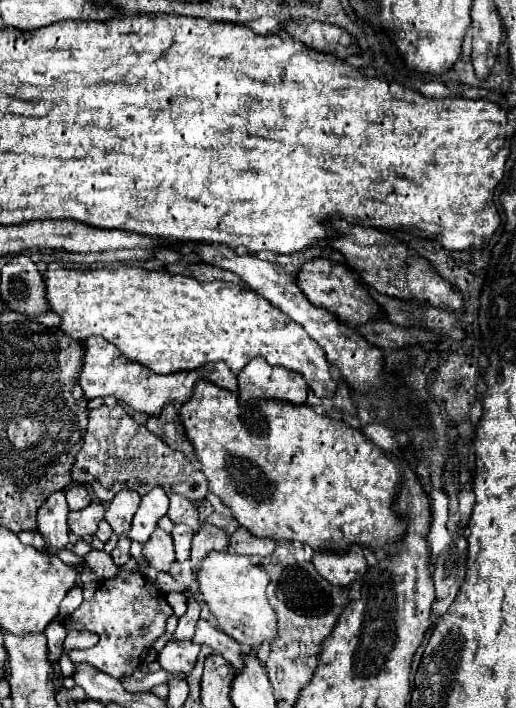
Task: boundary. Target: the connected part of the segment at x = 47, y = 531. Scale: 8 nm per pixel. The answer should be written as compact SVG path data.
M54 492L44 502L42 510L38 510L38 532L42 534L46 542L46 554L56 556L60 550L68 546L68 504L64 498L64 492Z

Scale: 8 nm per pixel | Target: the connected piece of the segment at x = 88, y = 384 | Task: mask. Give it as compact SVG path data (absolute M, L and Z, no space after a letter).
M90 336L86 342L86 354L84 354L84 368L80 374L80 386L86 394L86 398L106 398L114 396L118 400L124 400L130 408L136 412L144 412L148 416L156 416L162 412L162 408L168 402L180 402L184 404L186 398L192 394L192 386L196 380L208 380L216 386L222 386L226 390L236 392L238 382L236 376L230 372L230 368L224 362L208 364L204 368L198 368L194 372L178 372L178 374L155 374L151 370L146 370L146 366L126 358L114 344L110 344L102 336Z

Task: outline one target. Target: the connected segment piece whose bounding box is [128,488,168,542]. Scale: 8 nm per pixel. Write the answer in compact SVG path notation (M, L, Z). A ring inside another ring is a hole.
M152 488L148 494L142 496L142 502L134 514L134 522L128 538L138 542L148 542L148 538L158 526L158 520L166 514L166 510L168 510L166 492L162 488Z

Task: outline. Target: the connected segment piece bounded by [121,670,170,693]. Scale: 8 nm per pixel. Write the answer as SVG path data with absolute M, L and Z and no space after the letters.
M160 670L160 672L154 672L154 674L146 674L146 676L124 676L121 678L121 683L129 692L144 692L152 690L156 684L164 684L168 676L170 674Z

